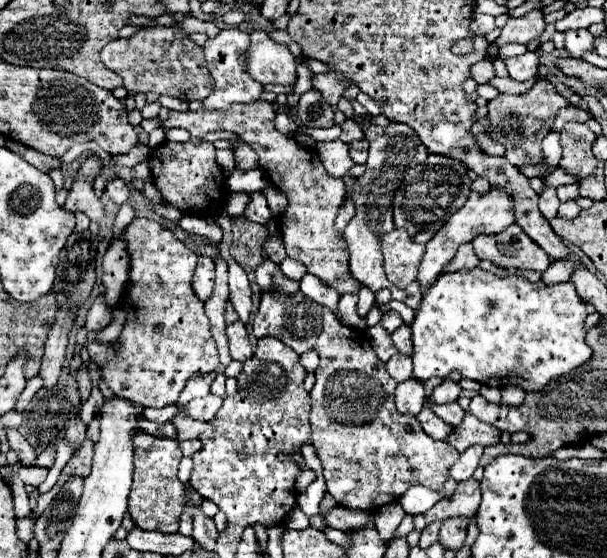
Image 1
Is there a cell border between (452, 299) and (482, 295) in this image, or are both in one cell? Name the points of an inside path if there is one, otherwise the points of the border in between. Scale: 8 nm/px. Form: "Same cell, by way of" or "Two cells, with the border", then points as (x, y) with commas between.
Same cell, by way of (467, 295)

